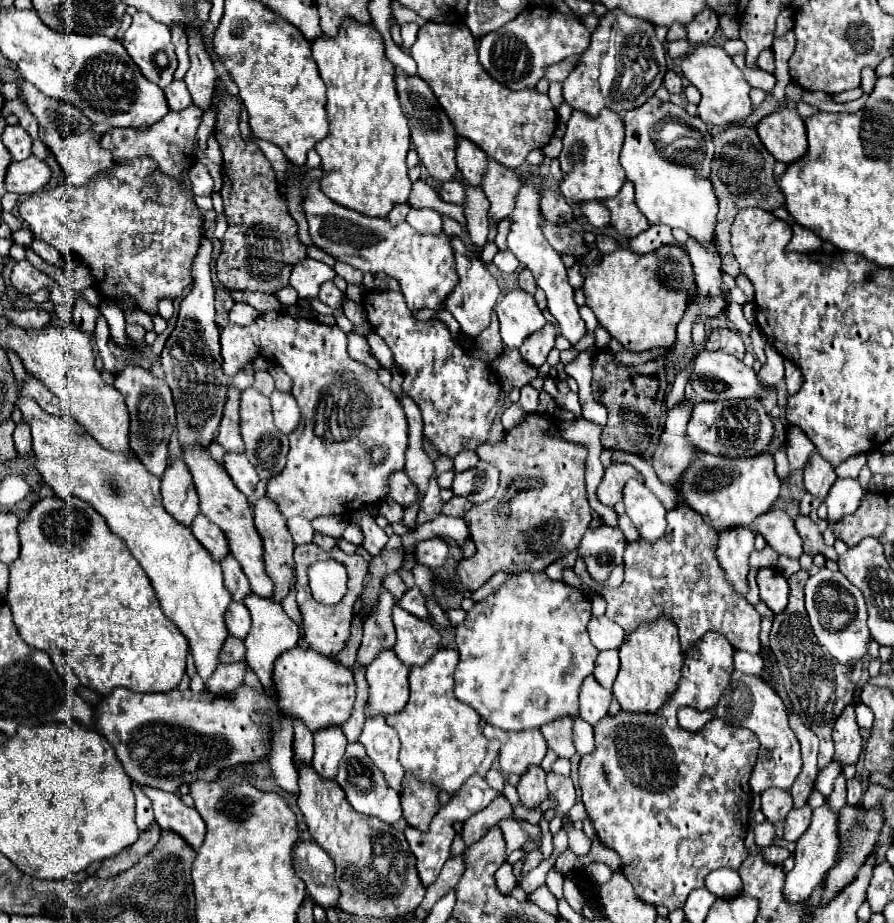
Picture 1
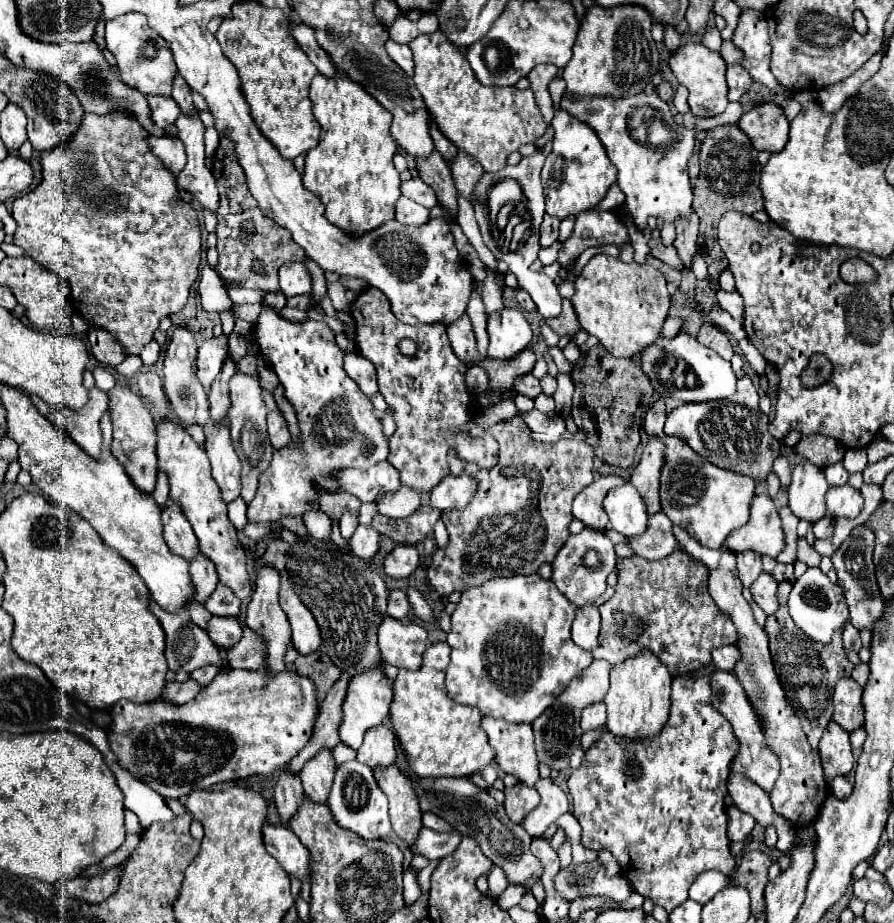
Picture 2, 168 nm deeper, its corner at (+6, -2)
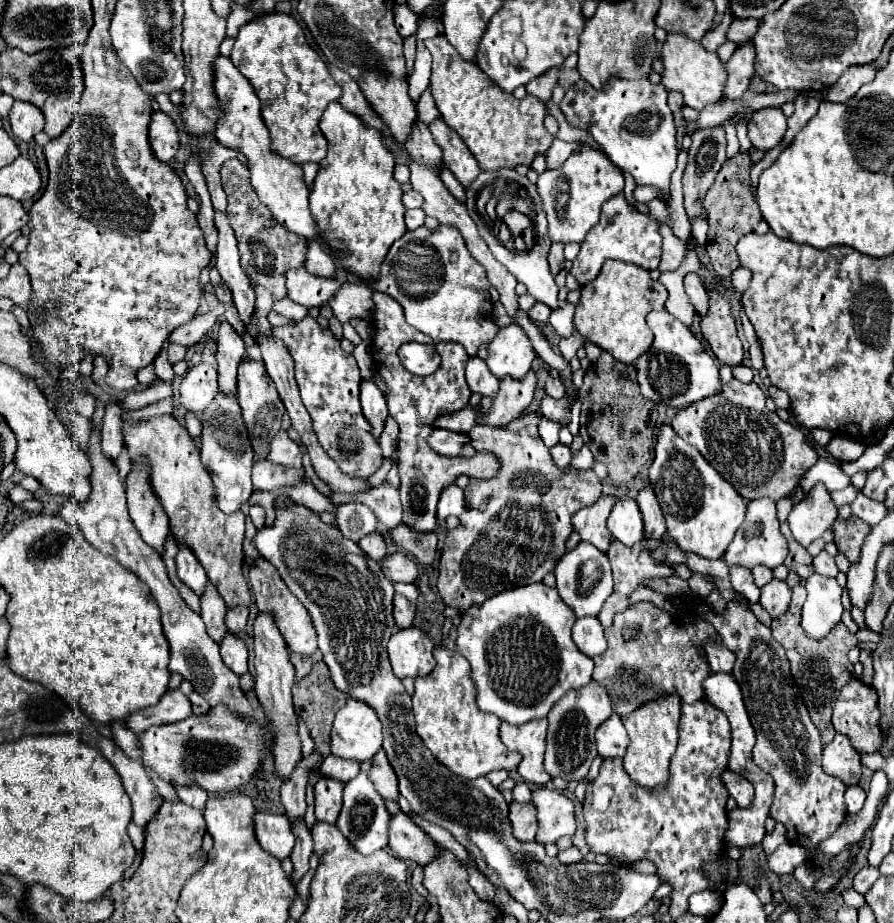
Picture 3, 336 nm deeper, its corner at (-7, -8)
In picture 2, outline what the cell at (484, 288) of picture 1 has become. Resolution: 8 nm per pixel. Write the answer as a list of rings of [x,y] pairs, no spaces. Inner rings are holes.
[[[461,314],[461,318],[453,324],[447,326],[447,336],[449,342],[453,346],[453,352],[463,360],[463,362],[475,362],[479,360],[479,352],[475,346],[475,334],[473,334],[473,326],[471,326],[471,318],[465,314]]]

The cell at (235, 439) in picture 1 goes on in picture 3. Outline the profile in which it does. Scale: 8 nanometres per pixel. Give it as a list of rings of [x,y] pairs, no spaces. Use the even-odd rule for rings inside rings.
[[[222,320],[218,342],[216,342],[216,362],[218,362],[218,386],[222,392],[236,392],[236,368],[244,358],[244,342],[238,332]]]

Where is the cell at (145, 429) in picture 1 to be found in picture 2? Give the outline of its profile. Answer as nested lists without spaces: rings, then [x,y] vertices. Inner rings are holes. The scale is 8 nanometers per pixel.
[[[115,384],[109,390],[109,416],[113,422],[113,454],[125,466],[125,472],[141,490],[155,490],[157,482],[157,424],[143,398],[133,394],[127,384]]]

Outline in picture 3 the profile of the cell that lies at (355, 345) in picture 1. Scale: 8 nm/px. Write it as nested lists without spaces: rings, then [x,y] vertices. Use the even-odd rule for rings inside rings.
[[[372,380],[362,382],[362,388],[360,388],[360,404],[362,404],[364,418],[372,426],[372,430],[370,430],[372,436],[374,438],[380,438],[382,428],[384,428],[384,420],[386,420],[388,412],[386,412],[386,398],[376,388],[376,384]]]

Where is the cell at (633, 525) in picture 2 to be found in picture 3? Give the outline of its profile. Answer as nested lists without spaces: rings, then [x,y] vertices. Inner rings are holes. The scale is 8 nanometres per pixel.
[[[622,498],[614,504],[608,522],[606,522],[612,538],[620,540],[626,546],[644,540],[642,536],[642,514],[638,512],[638,504],[630,498]]]

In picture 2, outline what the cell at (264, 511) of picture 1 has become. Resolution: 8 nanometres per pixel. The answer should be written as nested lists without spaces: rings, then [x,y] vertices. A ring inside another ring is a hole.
[[[261,564],[255,568],[255,590],[251,596],[251,602],[247,606],[247,626],[253,628],[255,632],[261,632],[265,642],[267,642],[267,668],[271,672],[281,672],[285,670],[285,648],[291,642],[291,628],[289,628],[289,620],[287,614],[283,612],[281,604],[279,604],[279,590],[281,590],[281,574],[275,566],[271,564]]]

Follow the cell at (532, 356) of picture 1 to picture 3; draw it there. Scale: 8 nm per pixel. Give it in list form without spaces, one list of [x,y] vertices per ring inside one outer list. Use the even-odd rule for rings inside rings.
[[[530,370],[530,376],[526,380],[504,380],[500,382],[500,392],[494,400],[480,400],[478,410],[484,414],[484,418],[478,418],[478,424],[504,428],[512,420],[520,418],[522,412],[532,402],[536,388],[536,372]]]

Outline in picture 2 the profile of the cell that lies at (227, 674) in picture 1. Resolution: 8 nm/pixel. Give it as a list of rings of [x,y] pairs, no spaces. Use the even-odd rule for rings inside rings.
[[[189,678],[183,684],[179,684],[179,682],[167,682],[165,692],[163,692],[161,698],[169,698],[169,702],[189,702],[201,690],[203,690],[203,686],[197,680],[193,680],[193,678]]]

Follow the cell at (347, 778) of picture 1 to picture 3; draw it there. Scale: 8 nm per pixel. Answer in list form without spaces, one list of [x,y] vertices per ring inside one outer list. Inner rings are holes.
[[[362,772],[344,786],[344,806],[336,820],[336,828],[356,852],[368,856],[386,848],[386,820],[390,820],[390,812],[384,808],[384,800],[378,796],[378,792],[374,792],[374,786],[370,786],[368,774]]]

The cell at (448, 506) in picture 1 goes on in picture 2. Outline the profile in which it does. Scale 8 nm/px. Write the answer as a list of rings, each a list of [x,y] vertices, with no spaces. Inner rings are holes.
[[[421,506],[407,518],[391,520],[387,516],[377,514],[373,520],[373,526],[387,538],[395,540],[397,544],[417,544],[421,542],[439,520],[441,512],[431,506]]]

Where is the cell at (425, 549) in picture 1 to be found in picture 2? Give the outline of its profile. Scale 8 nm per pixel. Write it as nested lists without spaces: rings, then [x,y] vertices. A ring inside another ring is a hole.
[[[395,546],[385,558],[385,572],[393,578],[409,578],[419,568],[419,552],[415,546]]]

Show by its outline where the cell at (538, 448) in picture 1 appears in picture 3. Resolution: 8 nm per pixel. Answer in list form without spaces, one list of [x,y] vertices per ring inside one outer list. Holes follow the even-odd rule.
[[[524,414],[504,432],[482,426],[468,432],[472,448],[494,454],[500,468],[490,480],[470,478],[464,490],[466,512],[458,516],[460,524],[446,534],[436,584],[446,606],[466,612],[494,594],[540,582],[566,552],[564,544],[572,534],[570,518],[602,496],[602,484],[592,470],[558,470],[554,466],[548,448],[534,430],[538,424],[538,414]]]

